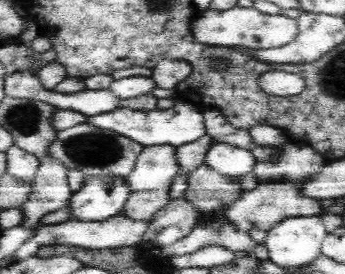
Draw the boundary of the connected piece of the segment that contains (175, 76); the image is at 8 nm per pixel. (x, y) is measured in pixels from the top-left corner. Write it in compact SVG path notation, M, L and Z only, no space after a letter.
M160 58L153 68L153 79L158 87L179 88L190 78L194 67L183 58Z

